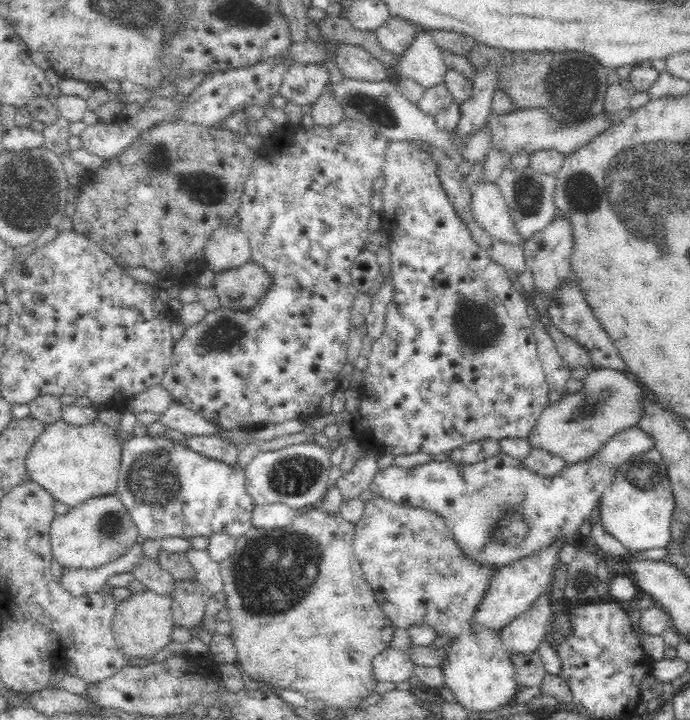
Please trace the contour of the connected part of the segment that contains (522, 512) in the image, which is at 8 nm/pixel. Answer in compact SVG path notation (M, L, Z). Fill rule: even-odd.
M632 426L614 434L594 456L566 465L562 473L554 477L532 474L524 468L523 459L512 458L500 452L474 464L454 464L446 460L424 463L411 470L404 470L392 464L379 470L369 490L373 496L388 498L392 502L411 508L426 508L436 513L445 521L456 545L468 559L480 565L490 565L497 570L505 564L530 556L540 548L546 548L550 542L556 542L556 538L567 540L578 536L579 525L584 524L584 519L597 508L598 500L616 479L620 466L633 456L652 448L653 440L639 428Z

